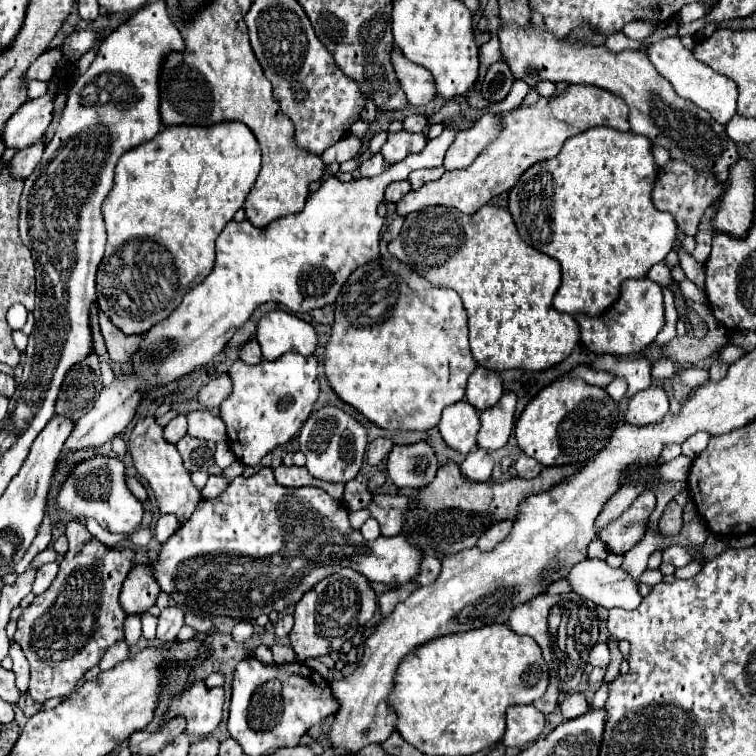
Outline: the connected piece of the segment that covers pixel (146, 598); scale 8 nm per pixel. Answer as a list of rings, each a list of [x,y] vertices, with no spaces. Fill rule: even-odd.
[[[143,563],[143,565],[135,565],[131,569],[131,573],[127,575],[119,601],[121,601],[123,609],[129,615],[133,615],[133,613],[143,613],[149,607],[153,607],[159,593],[161,593],[161,589],[151,573],[151,565]]]

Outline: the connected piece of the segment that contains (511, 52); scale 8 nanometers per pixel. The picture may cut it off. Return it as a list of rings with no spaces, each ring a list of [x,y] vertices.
[[[501,25],[497,29],[501,55],[507,61],[511,73],[523,79],[527,85],[539,81],[567,81],[567,83],[587,83],[603,87],[619,97],[623,97],[631,109],[629,123],[631,131],[649,137],[655,145],[665,147],[671,159],[687,161],[695,171],[711,171],[719,181],[727,179],[729,167],[739,159],[737,143],[727,137],[723,125],[719,125],[707,111],[699,109],[691,101],[679,97],[671,83],[659,77],[657,69],[651,65],[643,51],[621,51],[609,53],[603,45],[583,45],[559,41],[547,31],[537,31],[533,25],[521,29],[517,25]]]

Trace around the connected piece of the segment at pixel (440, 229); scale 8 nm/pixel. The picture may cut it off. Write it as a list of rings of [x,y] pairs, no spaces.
[[[485,205],[471,217],[447,207],[431,207],[419,213],[409,213],[399,237],[389,243],[389,253],[433,285],[459,293],[469,315],[471,353],[475,361],[487,369],[545,371],[567,359],[579,345],[577,321],[571,315],[553,309],[553,297],[561,285],[559,261],[525,245],[515,229],[511,213],[503,207]]]

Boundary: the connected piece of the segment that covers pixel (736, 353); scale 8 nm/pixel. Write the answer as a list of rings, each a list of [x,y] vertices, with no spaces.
[[[727,345],[719,355],[717,355],[717,359],[719,361],[723,361],[723,363],[727,363],[727,365],[731,365],[735,359],[739,359],[743,355],[743,349],[741,347],[737,347],[737,345]]]

